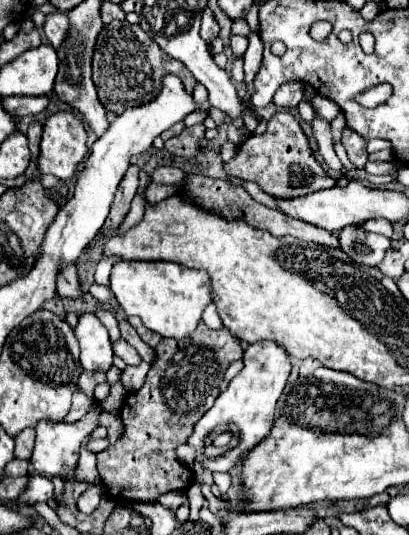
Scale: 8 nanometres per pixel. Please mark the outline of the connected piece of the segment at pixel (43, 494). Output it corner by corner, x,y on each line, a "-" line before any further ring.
42,474
30,476
28,490
20,496
20,504
34,504
34,502
48,502
48,498
54,498
54,484
50,478
44,478

